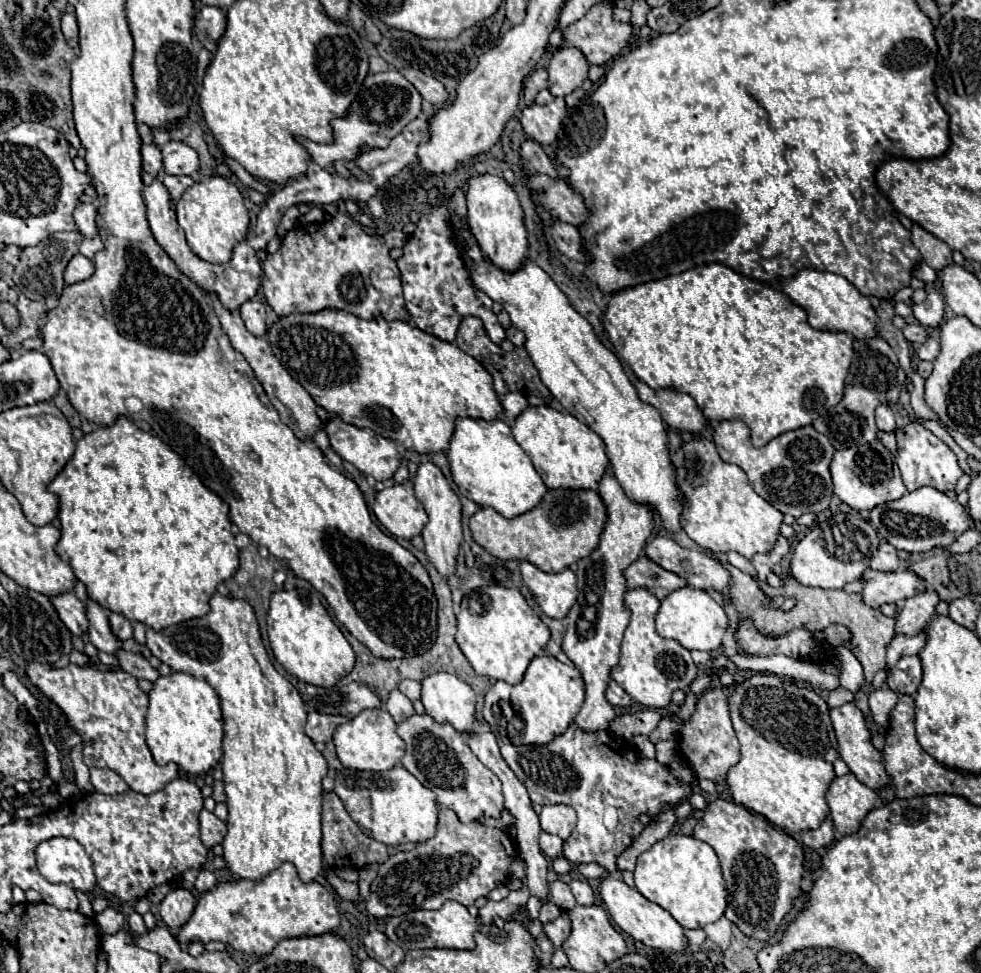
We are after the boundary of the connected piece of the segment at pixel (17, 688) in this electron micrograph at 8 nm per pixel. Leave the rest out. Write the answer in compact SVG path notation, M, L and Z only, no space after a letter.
M7 671L2 676L4 687L9 690L28 710L39 706L39 701L30 693L30 691L20 682L15 673Z

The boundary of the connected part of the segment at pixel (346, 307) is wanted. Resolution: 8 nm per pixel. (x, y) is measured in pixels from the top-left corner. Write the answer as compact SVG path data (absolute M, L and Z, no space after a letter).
M336 212L332 220L320 222L320 224L306 224L292 228L280 248L274 254L268 254L262 262L264 278L262 278L262 292L270 308L278 314L278 318L288 314L310 314L310 312L322 312L322 310L342 310L352 316L372 320L372 318L384 318L384 320L404 320L410 322L410 314L404 306L402 296L402 280L396 262L390 258L390 250L403 247L407 236L402 231L392 230L383 236L370 236L366 234L358 222L354 222L348 214Z

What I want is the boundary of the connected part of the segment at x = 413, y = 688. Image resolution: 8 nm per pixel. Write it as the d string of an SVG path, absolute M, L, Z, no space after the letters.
M402 680L402 684L400 684L400 692L402 694L406 694L412 702L416 702L416 700L420 700L420 684L416 682L416 680Z

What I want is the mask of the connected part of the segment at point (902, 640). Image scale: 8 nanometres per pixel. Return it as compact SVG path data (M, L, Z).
M922 630L914 636L902 636L902 634L894 636L894 640L888 646L888 654L886 654L886 670L890 670L898 658L918 654L926 644L926 636L928 636L926 630Z

